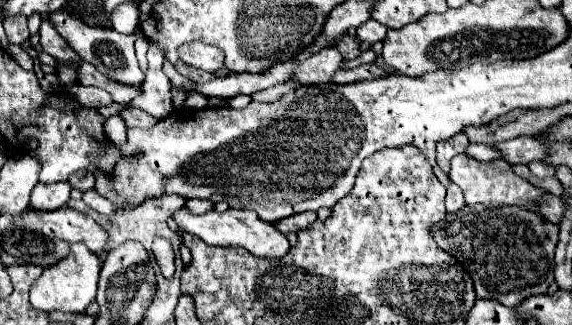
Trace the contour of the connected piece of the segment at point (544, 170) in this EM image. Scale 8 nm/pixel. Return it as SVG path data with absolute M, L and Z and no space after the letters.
M532 161L528 164L528 166L532 175L539 179L552 177L556 173L556 169L554 169L553 166L548 165L542 161Z

